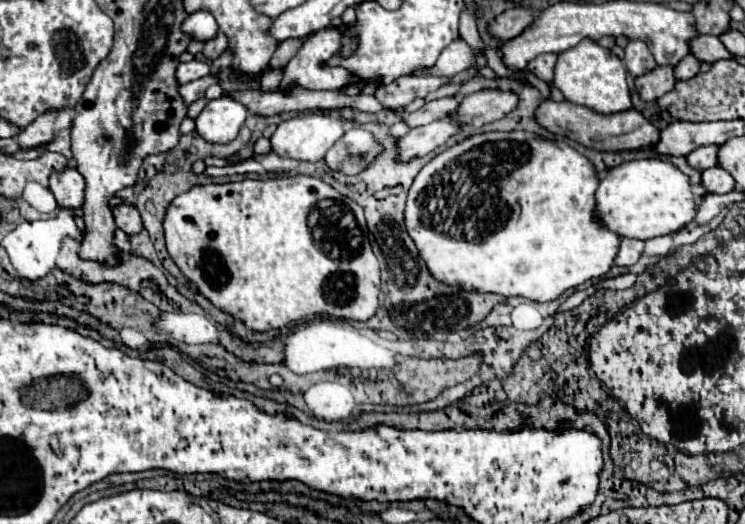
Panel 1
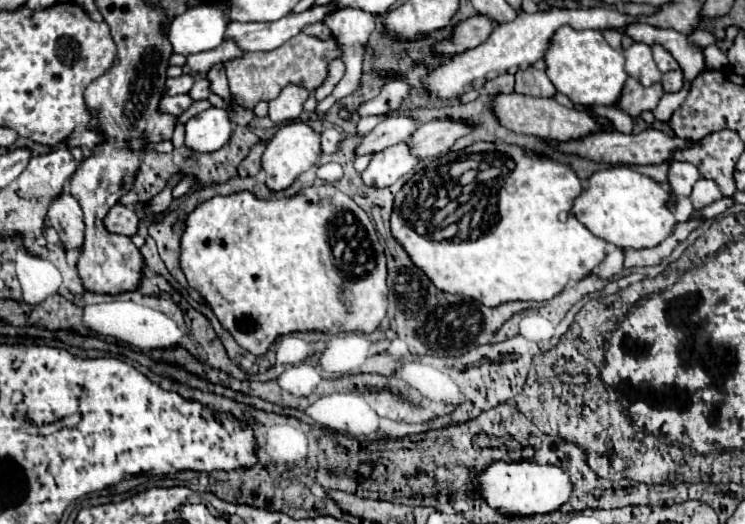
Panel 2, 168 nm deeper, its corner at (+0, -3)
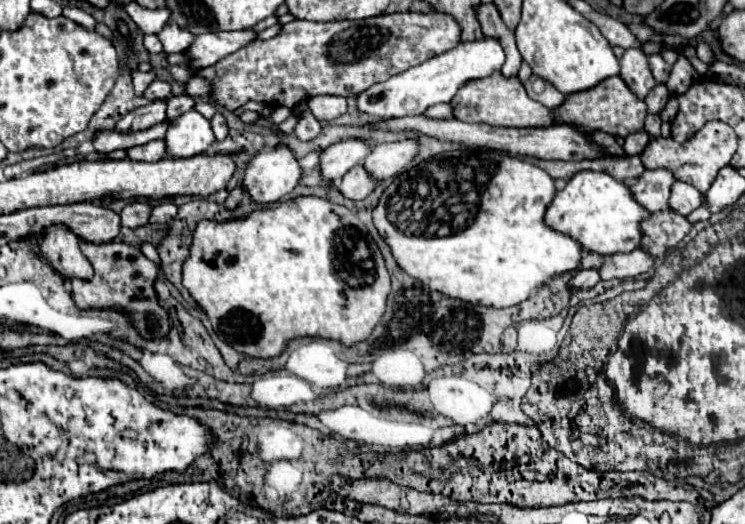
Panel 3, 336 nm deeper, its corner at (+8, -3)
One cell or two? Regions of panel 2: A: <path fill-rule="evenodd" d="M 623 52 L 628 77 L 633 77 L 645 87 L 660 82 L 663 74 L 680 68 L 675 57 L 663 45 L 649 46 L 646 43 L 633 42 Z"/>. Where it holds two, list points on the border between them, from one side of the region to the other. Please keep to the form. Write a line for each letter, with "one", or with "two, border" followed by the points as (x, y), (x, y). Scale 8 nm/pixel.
A: two, border (651, 46), (652, 58), (662, 74)

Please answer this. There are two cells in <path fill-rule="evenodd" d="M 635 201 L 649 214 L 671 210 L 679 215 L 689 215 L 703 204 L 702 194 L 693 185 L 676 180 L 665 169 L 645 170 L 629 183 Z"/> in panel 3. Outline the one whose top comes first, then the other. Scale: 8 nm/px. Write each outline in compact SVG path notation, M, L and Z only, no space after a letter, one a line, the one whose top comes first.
M665 169L645 170L636 180L629 183L635 201L649 214L670 210L669 197L675 177Z
M675 180L671 185L669 208L679 215L689 215L703 204L702 194L693 185Z

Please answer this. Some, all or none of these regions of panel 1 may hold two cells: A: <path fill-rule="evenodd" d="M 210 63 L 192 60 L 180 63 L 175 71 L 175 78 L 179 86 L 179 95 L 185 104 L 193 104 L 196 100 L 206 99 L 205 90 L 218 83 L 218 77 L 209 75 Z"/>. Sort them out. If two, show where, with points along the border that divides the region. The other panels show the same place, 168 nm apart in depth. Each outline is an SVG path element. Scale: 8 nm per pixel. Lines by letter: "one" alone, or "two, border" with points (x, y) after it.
A: two, border (208, 75), (203, 75), (180, 85)

